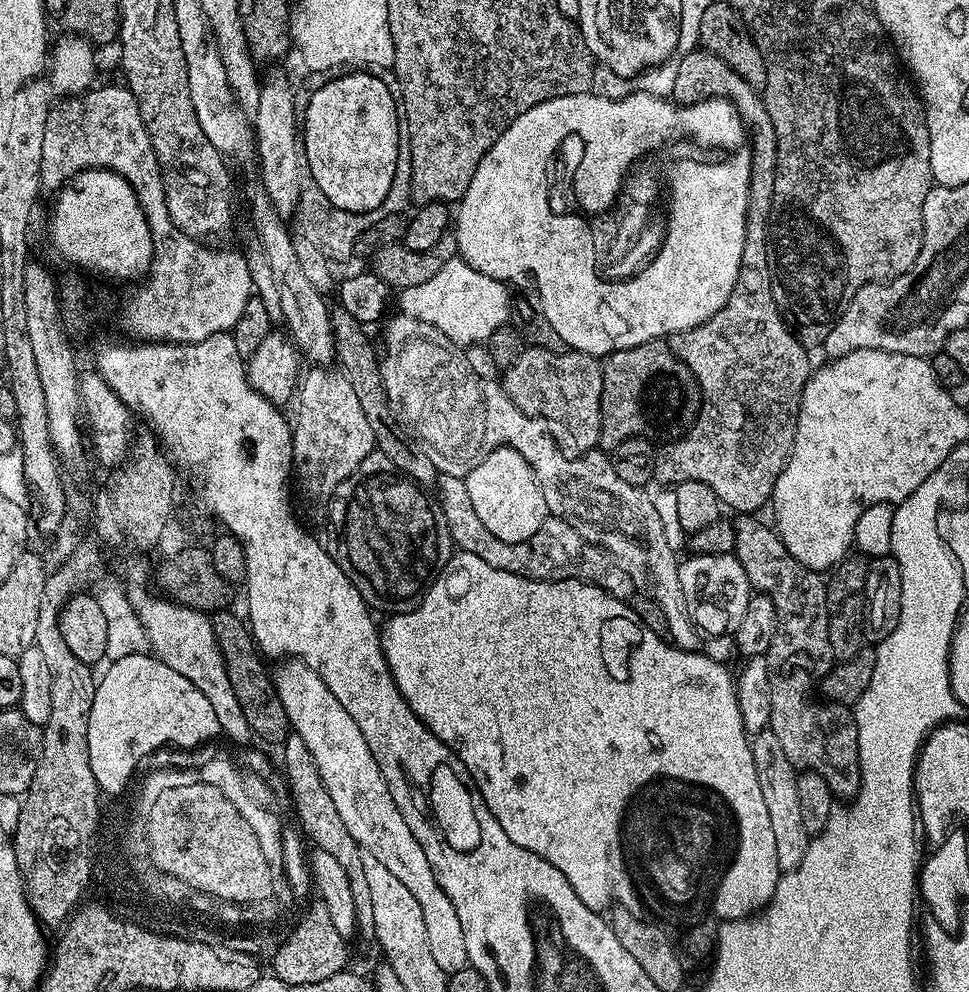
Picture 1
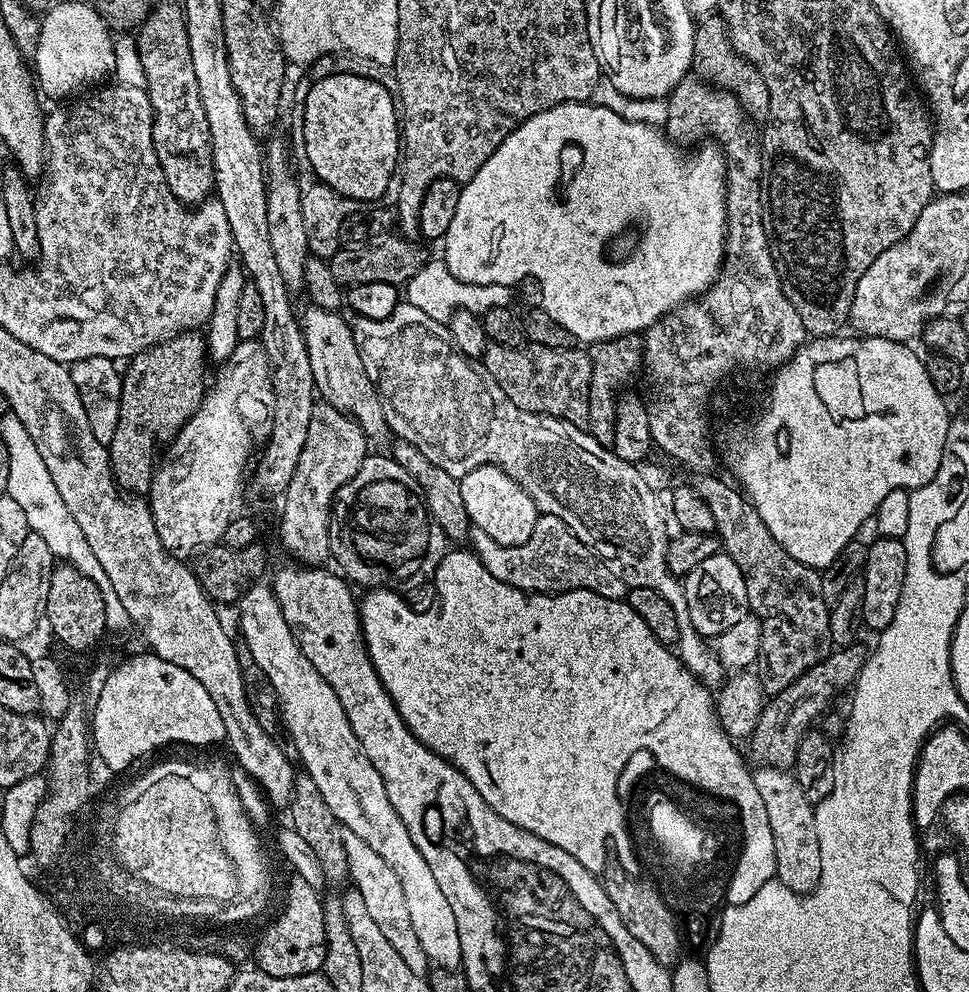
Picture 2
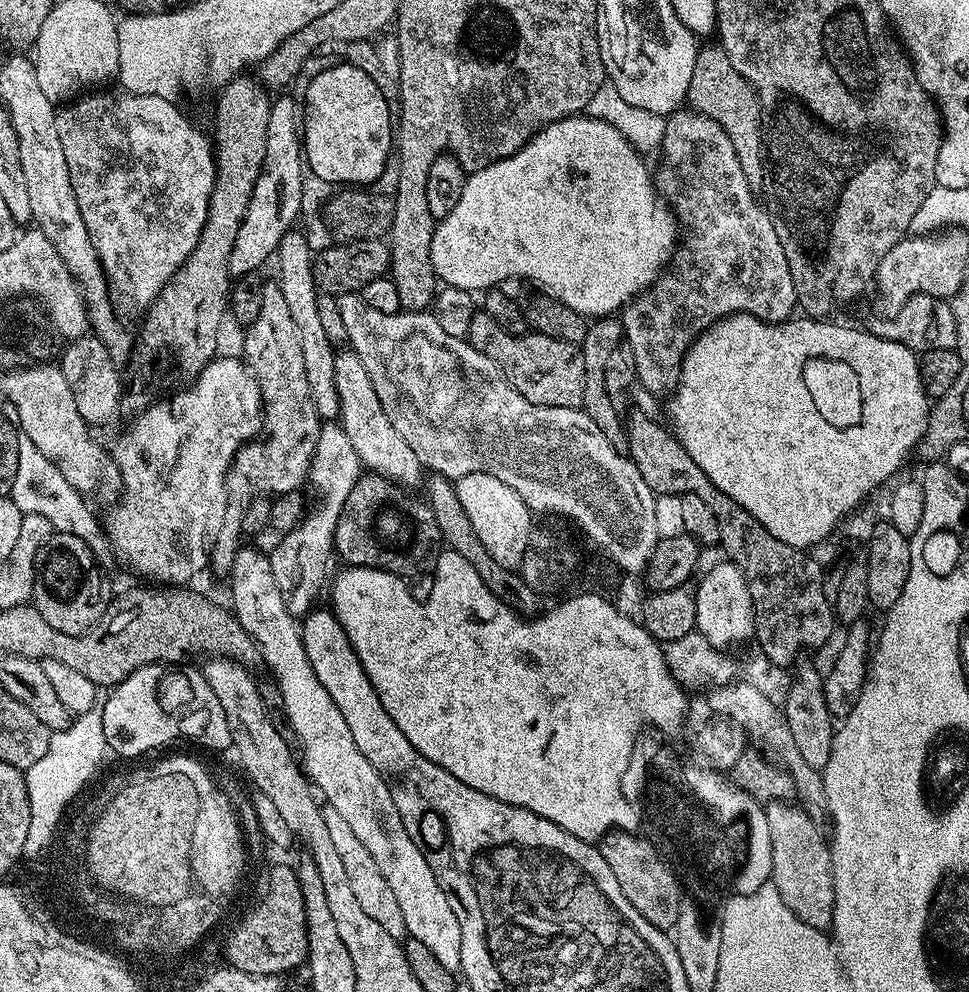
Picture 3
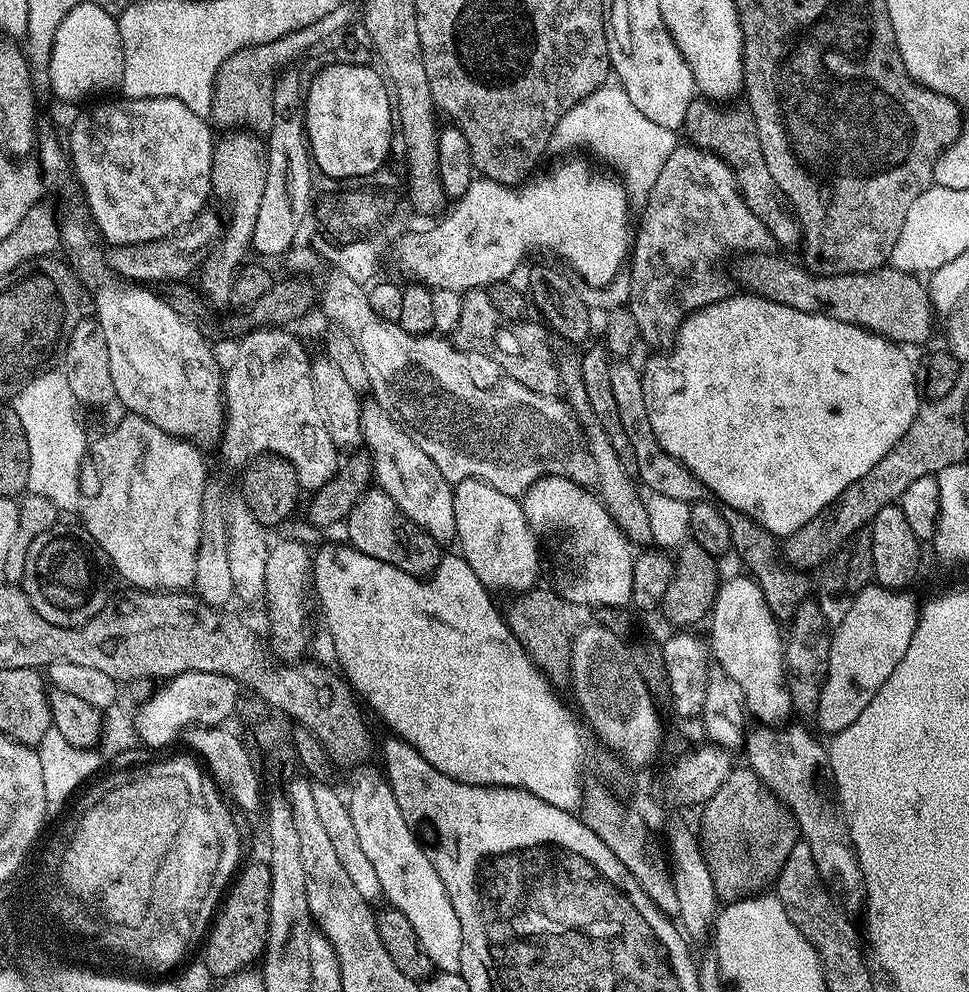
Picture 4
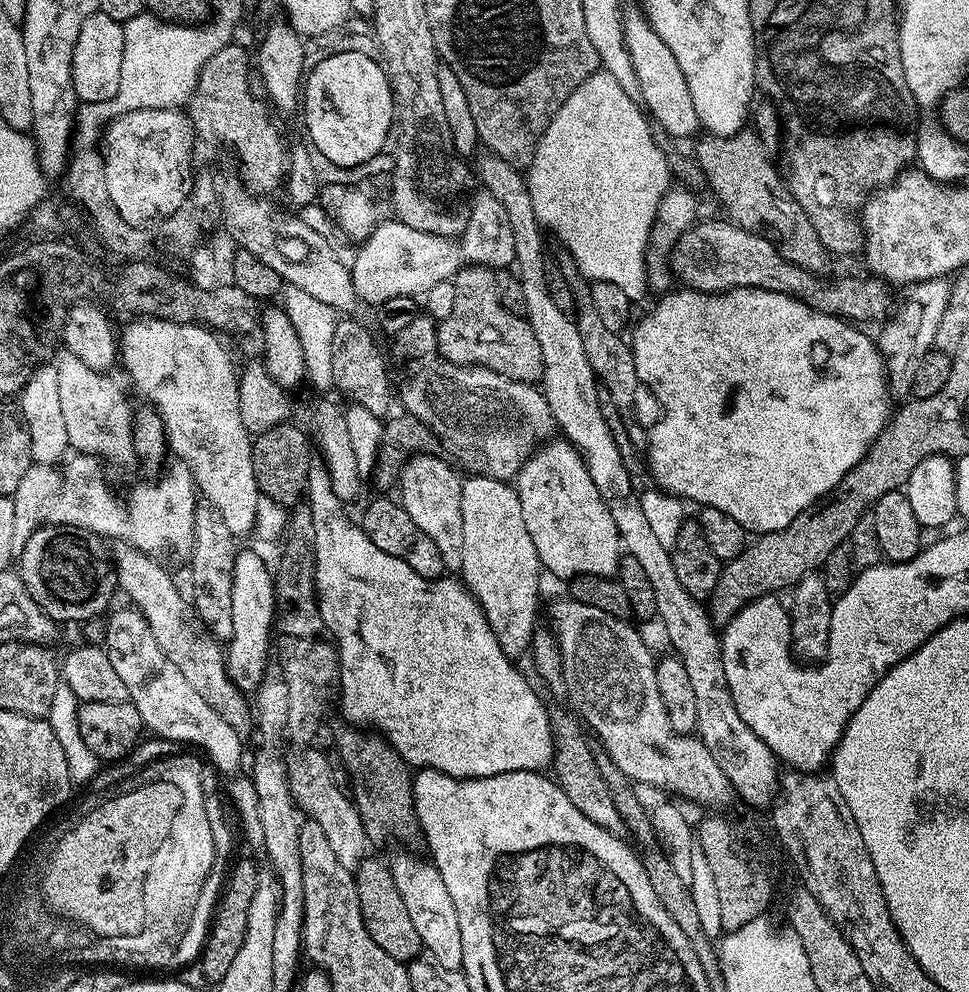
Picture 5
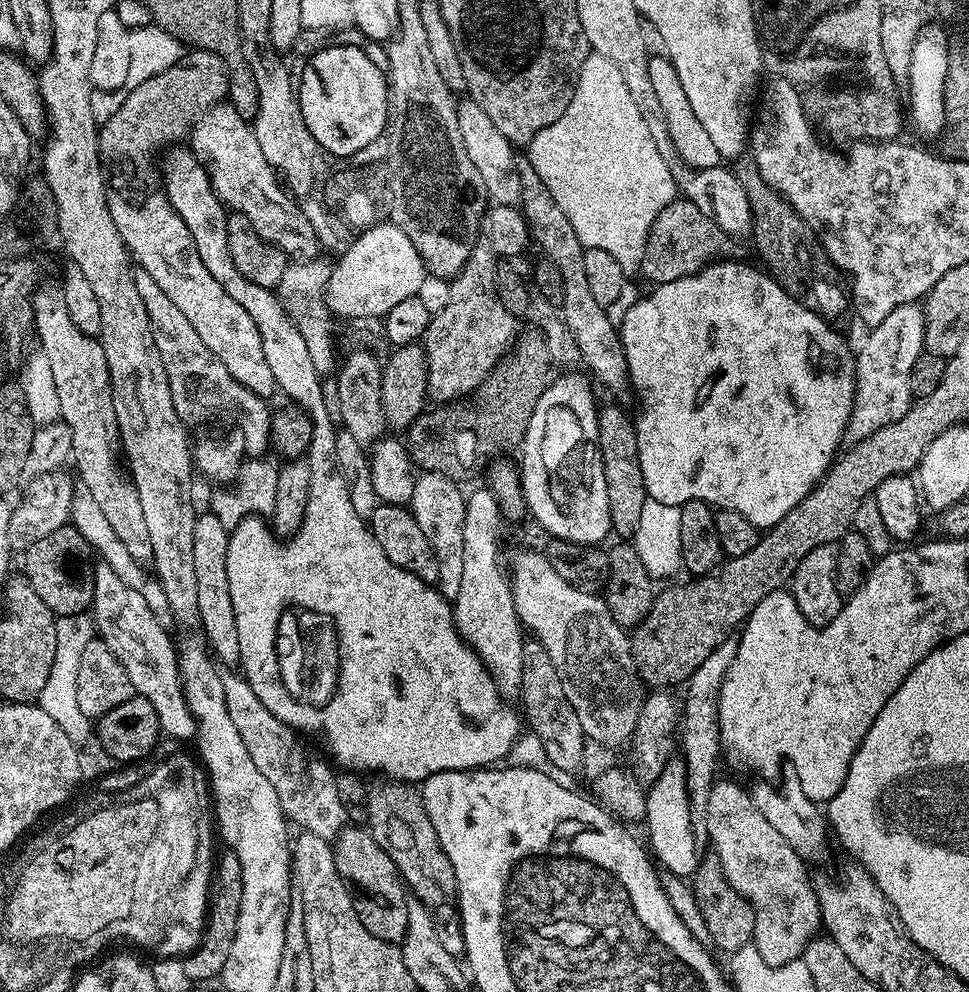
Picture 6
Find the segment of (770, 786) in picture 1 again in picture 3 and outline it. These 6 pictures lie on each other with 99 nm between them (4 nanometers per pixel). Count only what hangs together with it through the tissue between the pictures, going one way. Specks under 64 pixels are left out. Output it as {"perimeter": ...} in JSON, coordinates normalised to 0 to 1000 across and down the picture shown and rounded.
{"perimeter":[[[799,806],[792,811],[797,854],[797,886],[807,909],[819,917],[830,931],[847,938],[858,936],[861,917],[861,885],[859,884],[859,856],[846,840],[841,826],[825,809]]]}

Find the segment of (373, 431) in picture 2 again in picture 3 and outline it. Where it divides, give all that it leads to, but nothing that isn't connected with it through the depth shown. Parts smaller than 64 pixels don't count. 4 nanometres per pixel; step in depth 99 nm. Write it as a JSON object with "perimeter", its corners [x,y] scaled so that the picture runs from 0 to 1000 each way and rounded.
{"perimeter":[[[362,353],[348,354],[345,365],[345,385],[351,402],[349,426],[357,433],[357,442],[361,442],[361,450],[369,454],[373,469],[381,477],[399,480],[415,492],[429,494],[440,484],[440,473],[433,467],[431,458],[423,454],[419,442],[407,433],[402,421],[398,421],[398,413],[394,413],[394,405],[390,405],[390,396],[386,394],[386,385],[382,385],[382,377],[378,377],[378,369],[374,369],[374,361]]]}

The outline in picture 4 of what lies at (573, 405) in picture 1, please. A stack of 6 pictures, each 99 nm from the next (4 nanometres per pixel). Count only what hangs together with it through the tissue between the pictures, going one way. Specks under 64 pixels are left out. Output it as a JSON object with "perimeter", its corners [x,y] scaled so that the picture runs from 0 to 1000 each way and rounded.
{"perimeter":[[[487,290],[478,295],[477,321],[464,337],[464,342],[478,355],[491,355],[495,359],[505,359],[514,369],[518,369],[539,389],[551,393],[560,399],[574,399],[579,394],[578,367],[574,364],[574,355],[566,344],[568,335],[560,326],[529,325],[518,321],[510,313],[503,293],[498,290]]]}

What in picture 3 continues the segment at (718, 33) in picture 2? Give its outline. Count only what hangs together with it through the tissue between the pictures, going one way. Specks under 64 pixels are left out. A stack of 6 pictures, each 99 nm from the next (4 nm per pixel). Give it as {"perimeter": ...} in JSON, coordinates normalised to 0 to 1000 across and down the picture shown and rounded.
{"perimeter":[[[731,42],[718,53],[716,75],[712,75],[709,108],[715,113],[724,115],[745,127],[749,135],[753,135],[753,143],[757,143],[757,155],[762,155],[762,163],[766,163],[766,175],[777,188],[784,188],[788,177],[791,181],[791,158],[788,156],[788,138],[786,136],[786,114],[784,100],[778,87],[749,58],[747,49],[742,43]]]}

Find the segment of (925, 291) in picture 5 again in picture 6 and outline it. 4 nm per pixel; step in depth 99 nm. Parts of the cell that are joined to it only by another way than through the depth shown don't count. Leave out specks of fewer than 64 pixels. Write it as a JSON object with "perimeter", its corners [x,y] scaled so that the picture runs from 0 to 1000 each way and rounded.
{"perimeter":[[[948,305],[936,306],[935,308],[927,308],[927,313],[921,314],[914,325],[906,325],[900,332],[900,335],[892,343],[892,348],[889,349],[888,355],[882,356],[883,360],[883,400],[879,406],[879,416],[875,422],[875,433],[873,444],[876,449],[884,448],[886,444],[892,444],[898,438],[902,438],[910,429],[918,429],[918,425],[927,425],[927,421],[931,421],[935,417],[935,413],[940,411],[943,406],[943,400],[939,393],[939,373],[943,373],[943,365],[947,365],[949,356],[954,354],[954,311]]]}

